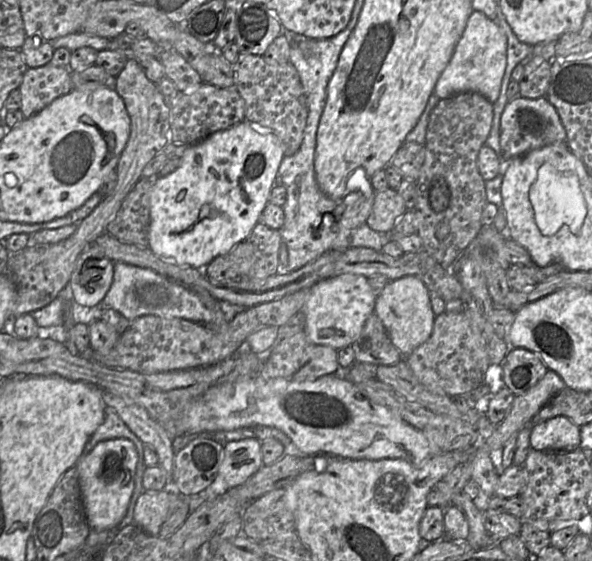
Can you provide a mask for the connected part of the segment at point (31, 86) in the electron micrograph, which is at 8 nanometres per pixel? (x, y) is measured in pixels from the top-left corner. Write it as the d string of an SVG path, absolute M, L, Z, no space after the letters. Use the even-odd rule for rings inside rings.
M51 62L44 66L27 68L18 90L21 94L20 110L29 118L48 106L56 98L72 88L71 71Z

